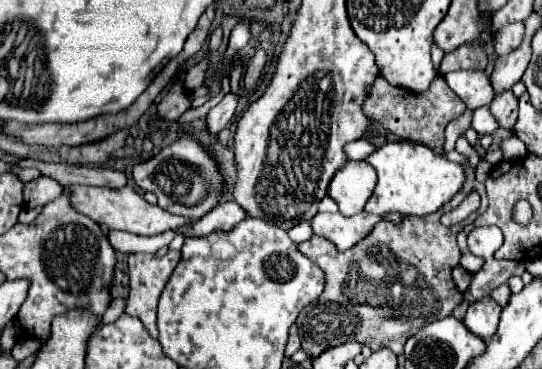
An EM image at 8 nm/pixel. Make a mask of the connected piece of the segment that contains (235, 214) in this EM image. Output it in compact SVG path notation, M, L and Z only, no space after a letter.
M231 199L227 203L221 203L213 211L209 211L199 221L195 221L191 227L187 227L187 231L175 231L175 233L181 233L185 237L189 235L199 237L199 235L209 235L213 231L229 231L231 227L235 227L235 223L243 221L245 217L247 217L247 211Z

